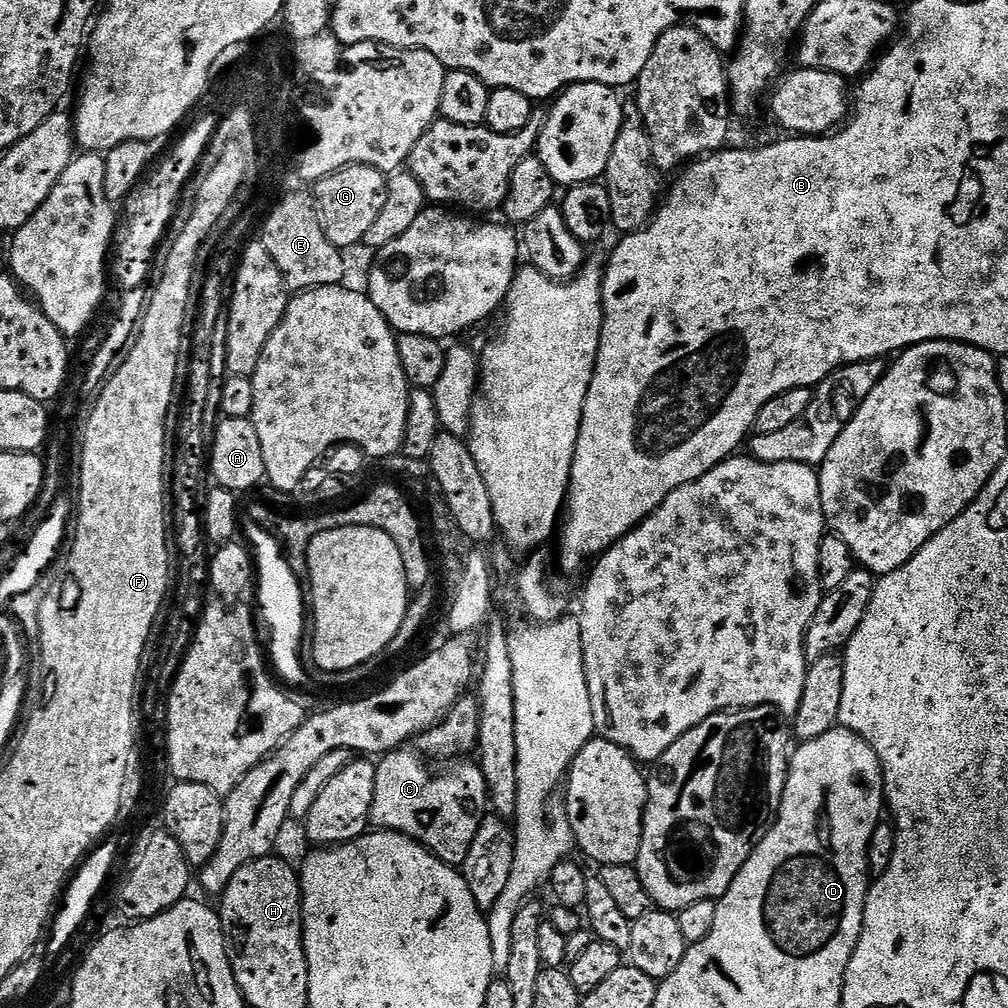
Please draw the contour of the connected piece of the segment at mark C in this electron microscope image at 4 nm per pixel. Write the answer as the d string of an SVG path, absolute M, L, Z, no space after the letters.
M405 746L379 757L374 774L374 806L370 810L373 829L397 832L418 841L423 848L444 864L462 866L474 834L489 815L490 803L486 778L479 763L452 762L447 765L448 776L435 776L427 768L419 751Z

